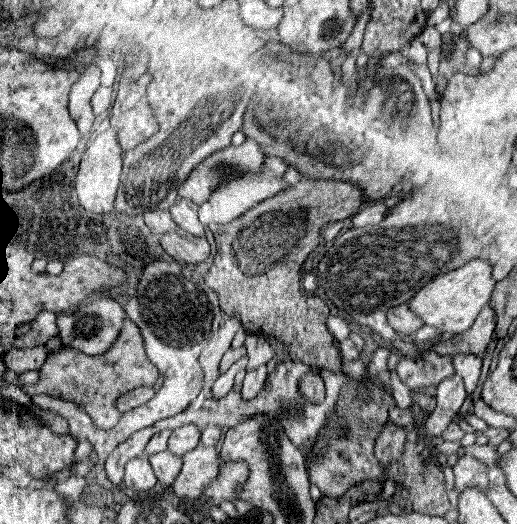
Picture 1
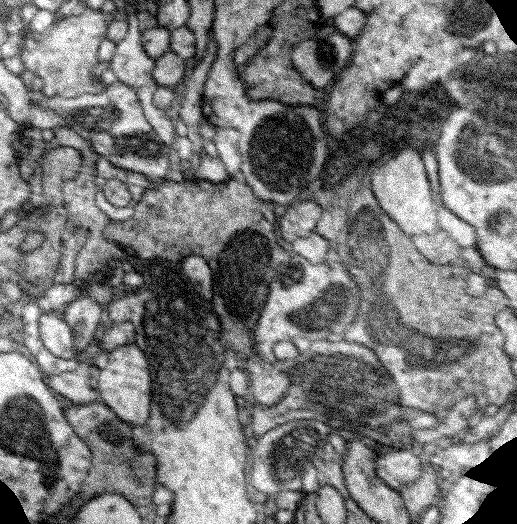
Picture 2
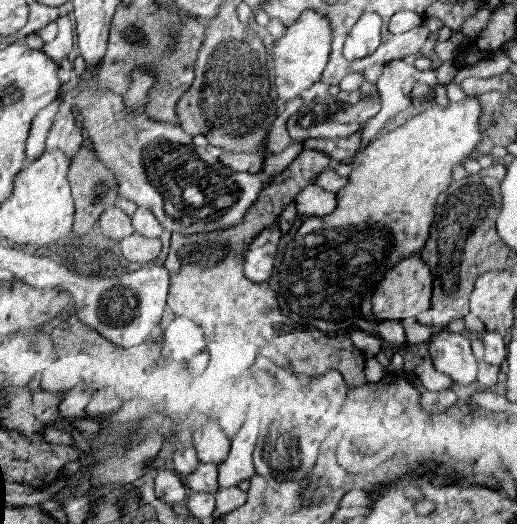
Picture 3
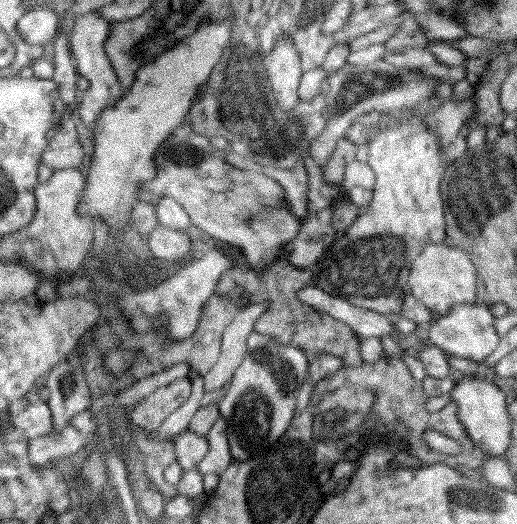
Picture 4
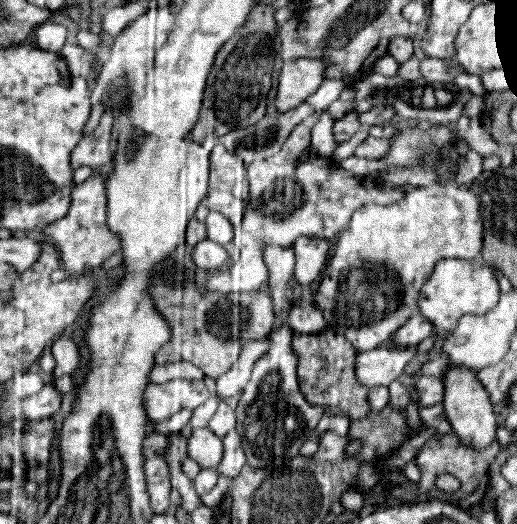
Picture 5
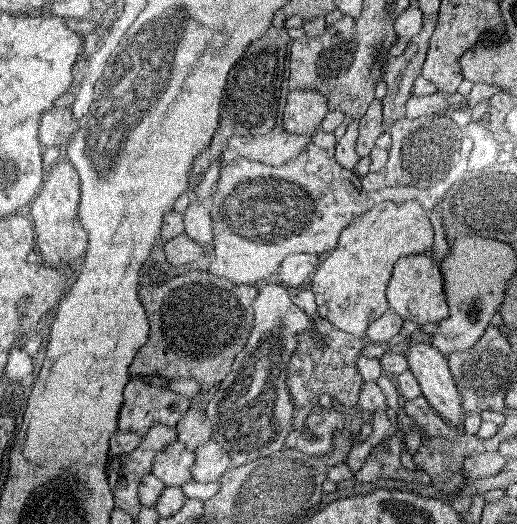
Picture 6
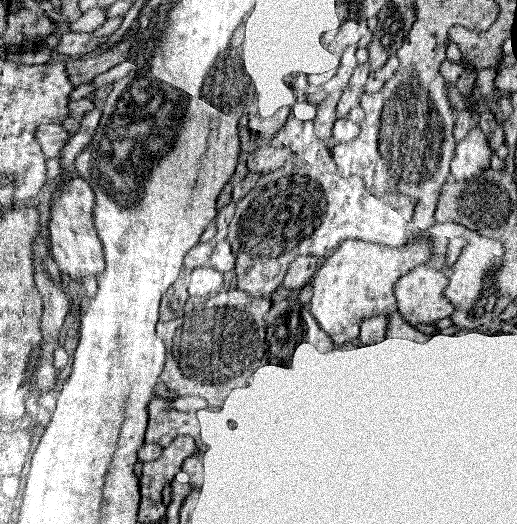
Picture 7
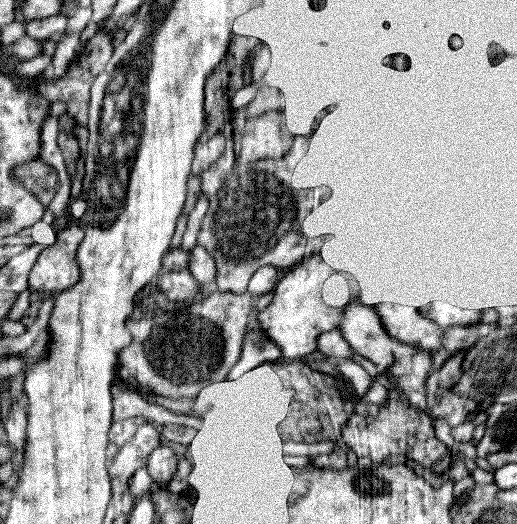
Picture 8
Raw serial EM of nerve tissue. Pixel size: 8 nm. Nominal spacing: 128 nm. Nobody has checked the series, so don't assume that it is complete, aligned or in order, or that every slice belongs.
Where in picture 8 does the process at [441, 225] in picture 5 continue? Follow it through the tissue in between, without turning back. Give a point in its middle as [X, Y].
[305, 301]

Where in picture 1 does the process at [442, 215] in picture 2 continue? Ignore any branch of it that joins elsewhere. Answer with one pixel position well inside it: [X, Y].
[80, 97]

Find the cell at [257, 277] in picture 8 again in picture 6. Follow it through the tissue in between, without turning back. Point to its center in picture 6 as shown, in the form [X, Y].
[297, 268]

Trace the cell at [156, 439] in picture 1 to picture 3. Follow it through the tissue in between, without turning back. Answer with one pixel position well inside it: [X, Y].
[185, 461]

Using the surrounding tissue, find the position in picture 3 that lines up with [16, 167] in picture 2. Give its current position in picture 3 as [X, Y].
[403, 486]

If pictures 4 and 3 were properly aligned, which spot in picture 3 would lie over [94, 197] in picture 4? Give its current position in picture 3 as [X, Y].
[74, 195]

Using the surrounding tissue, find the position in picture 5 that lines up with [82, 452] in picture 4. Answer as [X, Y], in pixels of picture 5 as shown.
[81, 426]

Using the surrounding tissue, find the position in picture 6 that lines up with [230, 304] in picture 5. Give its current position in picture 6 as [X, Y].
[203, 300]

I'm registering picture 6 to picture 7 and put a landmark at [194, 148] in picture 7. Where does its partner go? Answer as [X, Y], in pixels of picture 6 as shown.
[173, 115]

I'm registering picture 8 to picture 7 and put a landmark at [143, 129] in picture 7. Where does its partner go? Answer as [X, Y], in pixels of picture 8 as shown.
[121, 135]

